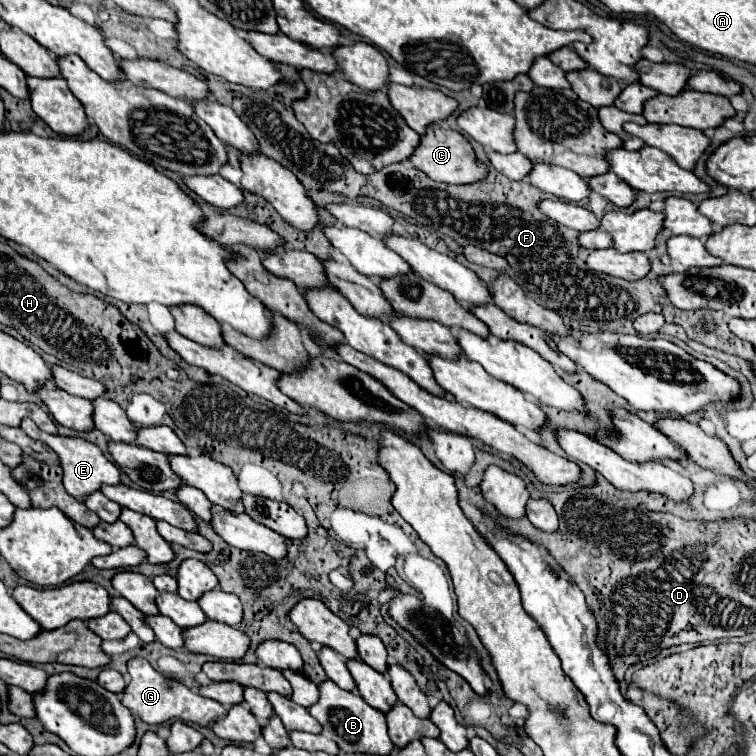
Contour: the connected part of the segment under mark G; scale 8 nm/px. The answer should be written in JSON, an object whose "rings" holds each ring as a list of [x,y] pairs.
{"rings":[[[133,658],[129,660],[129,674],[131,682],[121,692],[121,702],[131,710],[133,716],[139,716],[147,724],[161,724],[165,720],[183,720],[183,722],[195,722],[199,726],[211,726],[219,716],[227,714],[225,706],[209,700],[193,690],[189,690],[185,684],[181,684],[175,678],[163,676],[145,658]]]}

